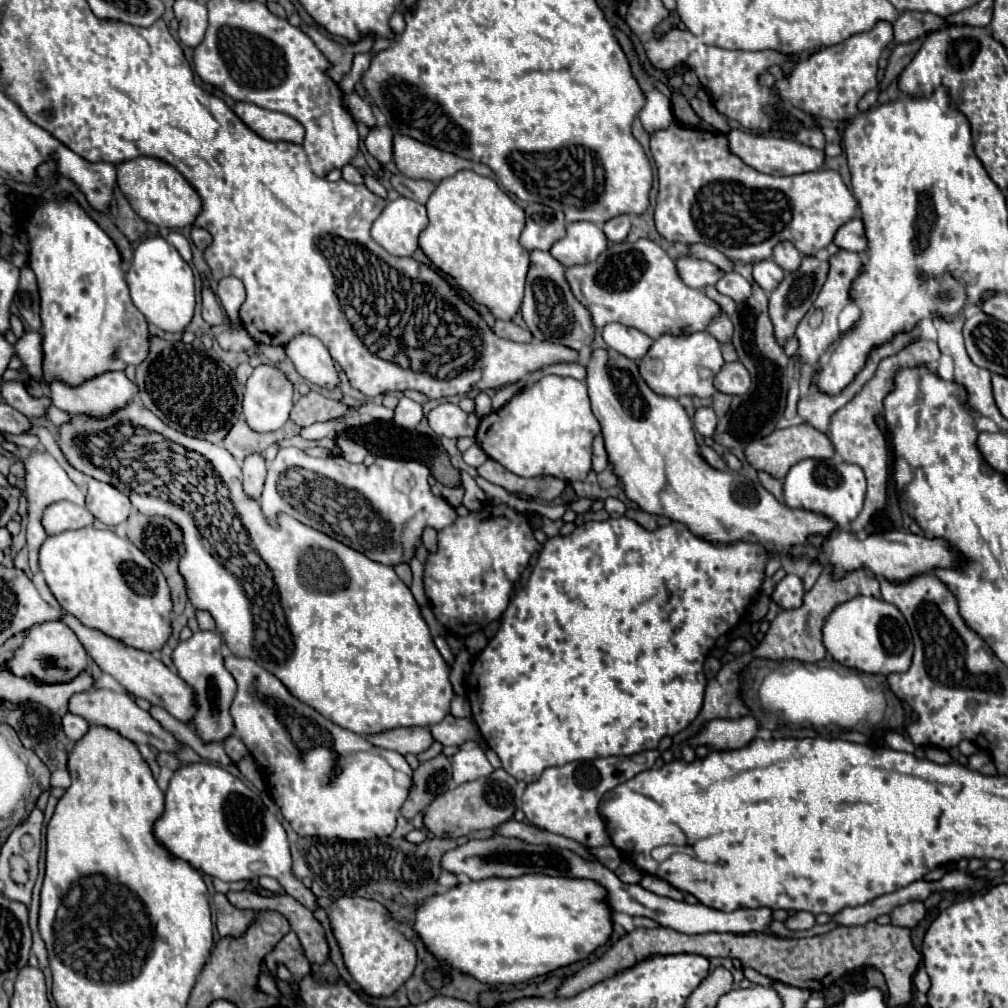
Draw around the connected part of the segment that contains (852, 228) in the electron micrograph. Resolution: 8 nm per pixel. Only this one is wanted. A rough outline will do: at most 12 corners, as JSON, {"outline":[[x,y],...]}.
{"outline":[[861,217],[837,231],[833,243],[845,251],[867,251]]}

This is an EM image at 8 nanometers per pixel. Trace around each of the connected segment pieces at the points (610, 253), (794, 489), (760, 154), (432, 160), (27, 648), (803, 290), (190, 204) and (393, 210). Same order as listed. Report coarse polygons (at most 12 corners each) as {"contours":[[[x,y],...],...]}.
{"contours":[[[651,239],[567,267],[597,329],[657,339],[703,331],[721,309]],[[805,459],[783,483],[785,505],[847,529],[863,509],[859,465]],[[727,133],[731,151],[769,175],[819,171],[825,153],[795,139]],[[393,137],[393,161],[405,177],[439,183],[471,169],[493,177],[483,163]],[[61,621],[33,625],[5,661],[15,677],[69,683],[89,667]],[[803,255],[797,271],[771,293],[769,315],[779,343],[817,299],[829,261]],[[169,163],[117,165],[135,213],[159,227],[193,225],[195,187]],[[389,201],[371,237],[391,255],[409,257],[427,227],[425,205]]]}

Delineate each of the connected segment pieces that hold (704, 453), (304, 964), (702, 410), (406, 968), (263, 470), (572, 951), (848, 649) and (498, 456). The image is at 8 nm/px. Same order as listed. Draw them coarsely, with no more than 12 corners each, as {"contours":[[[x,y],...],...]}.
{"contours":[[[707,445],[699,447],[701,457],[719,471],[725,471],[725,461]],[[295,933],[264,958],[284,962],[299,981],[311,973]],[[699,407],[693,417],[695,431],[711,437],[717,425],[711,407]],[[339,897],[327,913],[363,993],[389,997],[415,947],[381,903]],[[263,453],[243,461],[245,493],[257,499],[263,491],[267,461]],[[459,883],[415,907],[431,955],[489,985],[587,959],[605,889]],[[859,595],[827,615],[827,653],[873,675],[903,673],[913,639],[901,611]],[[545,375],[475,439],[519,477],[581,481],[601,425],[585,383]]]}

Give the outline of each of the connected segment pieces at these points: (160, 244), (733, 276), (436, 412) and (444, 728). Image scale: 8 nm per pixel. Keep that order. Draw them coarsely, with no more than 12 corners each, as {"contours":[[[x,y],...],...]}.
{"contours":[[[159,235],[141,241],[125,279],[149,323],[185,331],[191,267]],[[739,273],[717,281],[717,291],[741,303],[751,295],[751,285]],[[455,403],[427,413],[443,437],[473,437],[473,415]],[[447,715],[431,727],[441,745],[461,747],[481,741],[471,717]]]}

